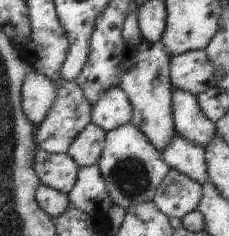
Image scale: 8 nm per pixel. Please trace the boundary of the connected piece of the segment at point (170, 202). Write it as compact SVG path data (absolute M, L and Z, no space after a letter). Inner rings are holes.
M170 169L165 176L164 185L156 187L157 193L153 202L157 209L160 209L168 218L179 217L182 219L188 213L198 209L199 200L203 197L202 185L174 169ZM173 183L179 185L179 193L165 195L164 185L173 185Z

